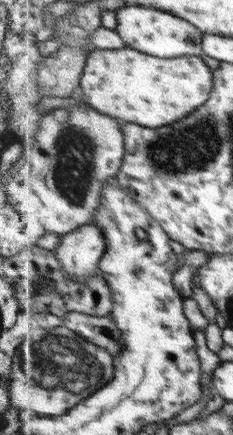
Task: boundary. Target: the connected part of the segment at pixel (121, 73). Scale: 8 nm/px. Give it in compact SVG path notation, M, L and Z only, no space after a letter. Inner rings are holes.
M133 48L93 50L82 72L76 96L111 117L143 127L163 127L189 117L210 101L214 89L214 70L201 55L179 59L149 57Z

